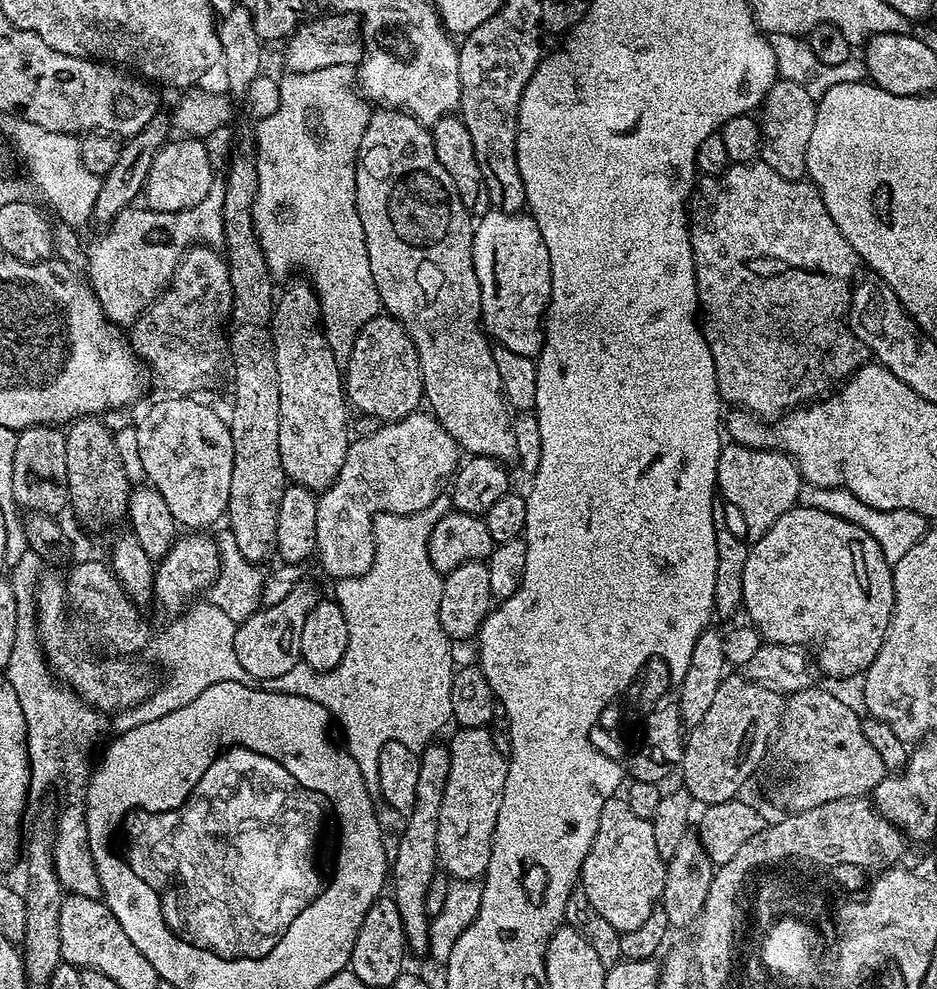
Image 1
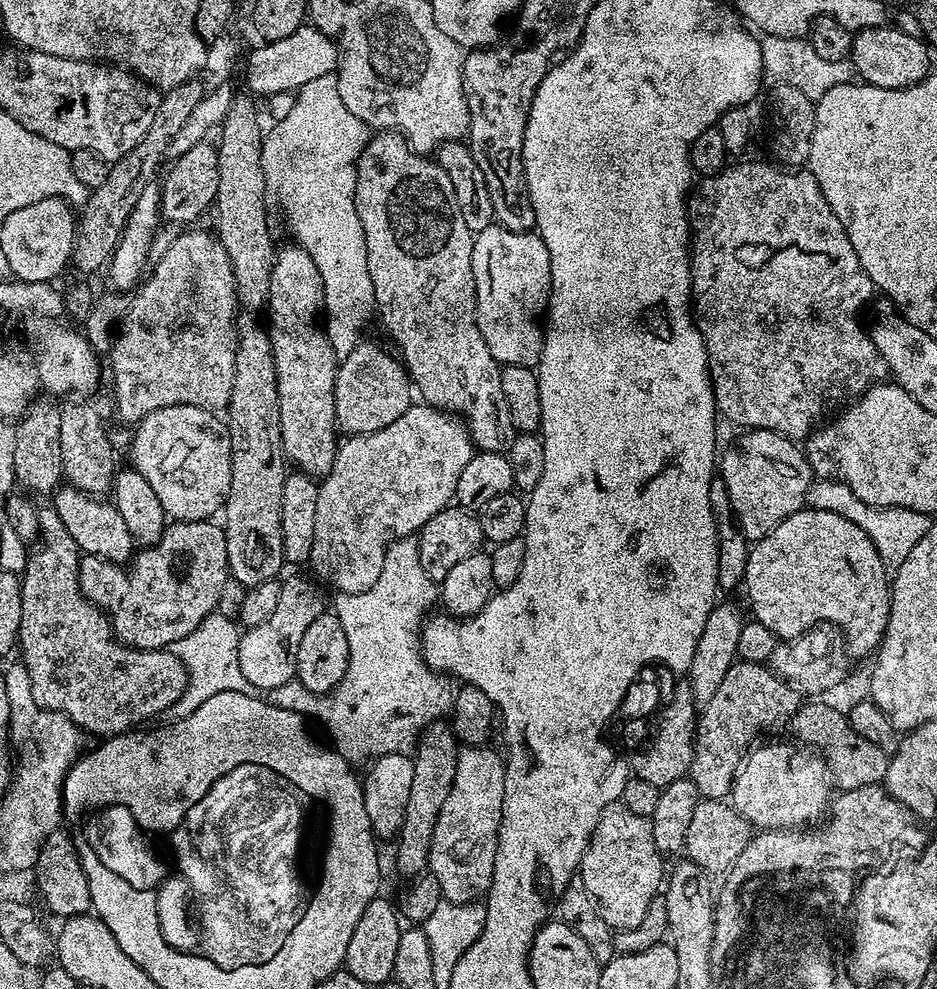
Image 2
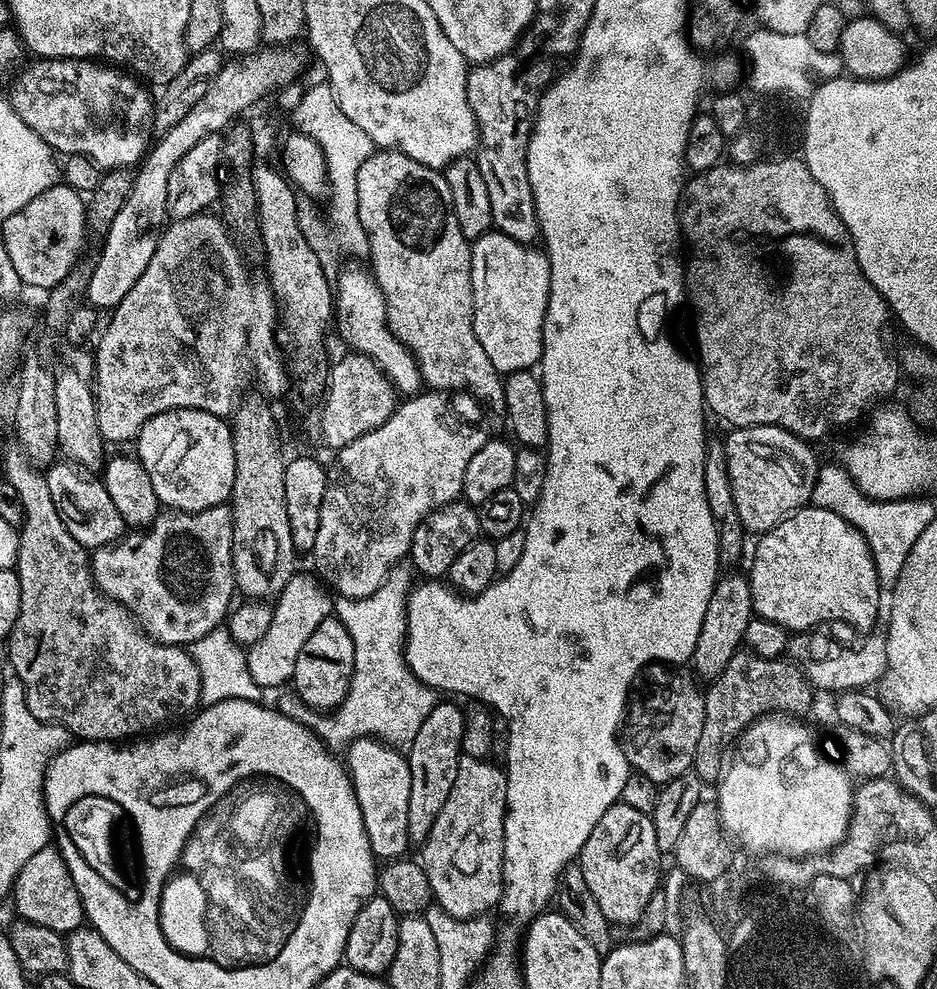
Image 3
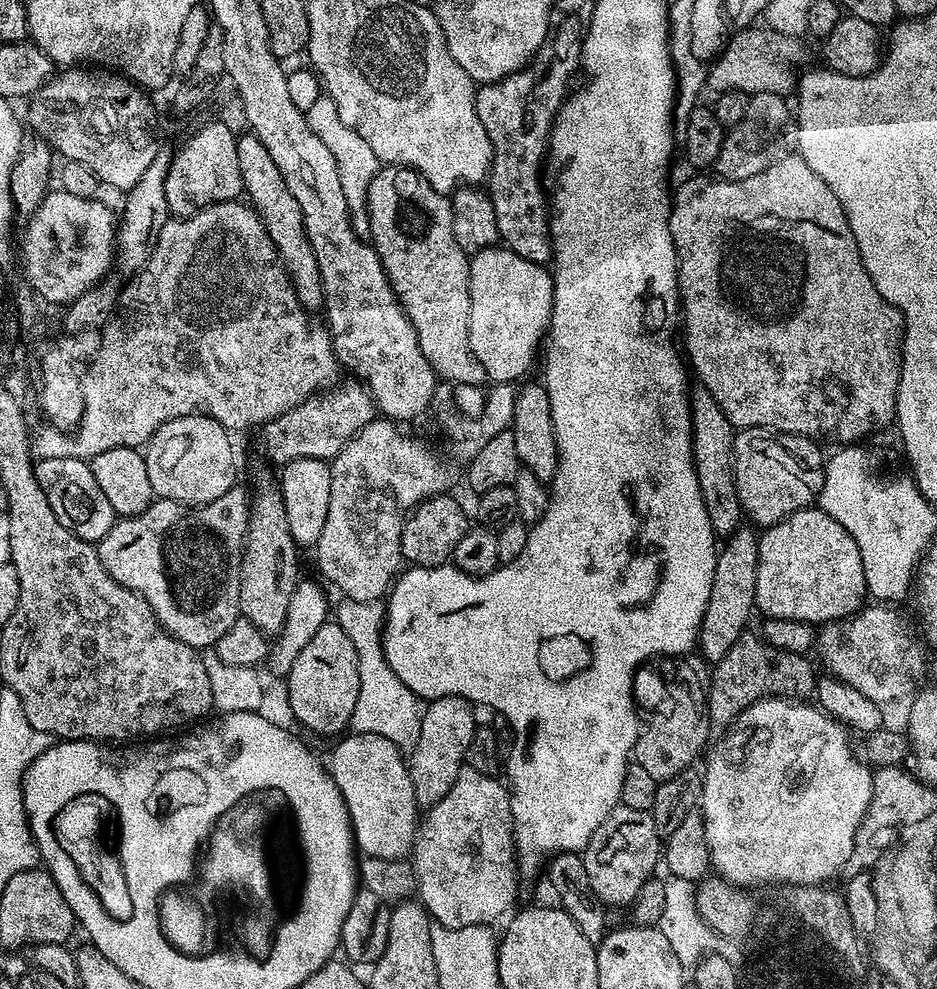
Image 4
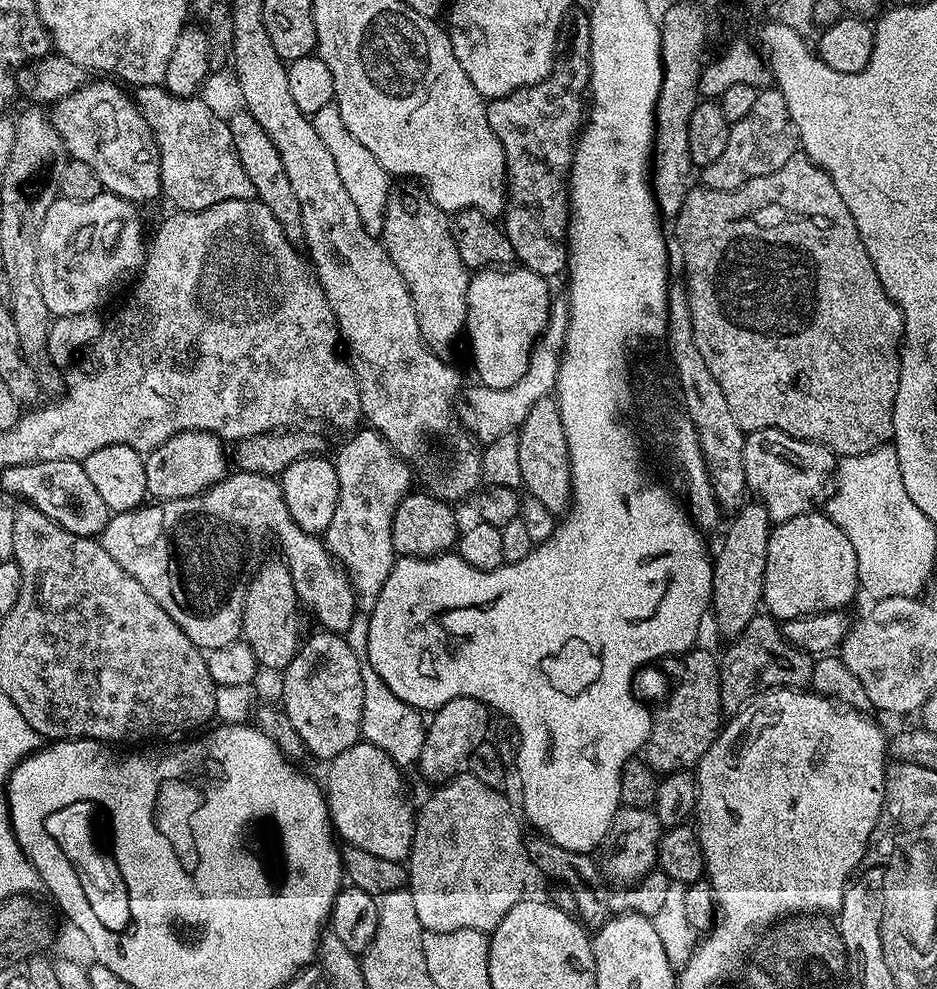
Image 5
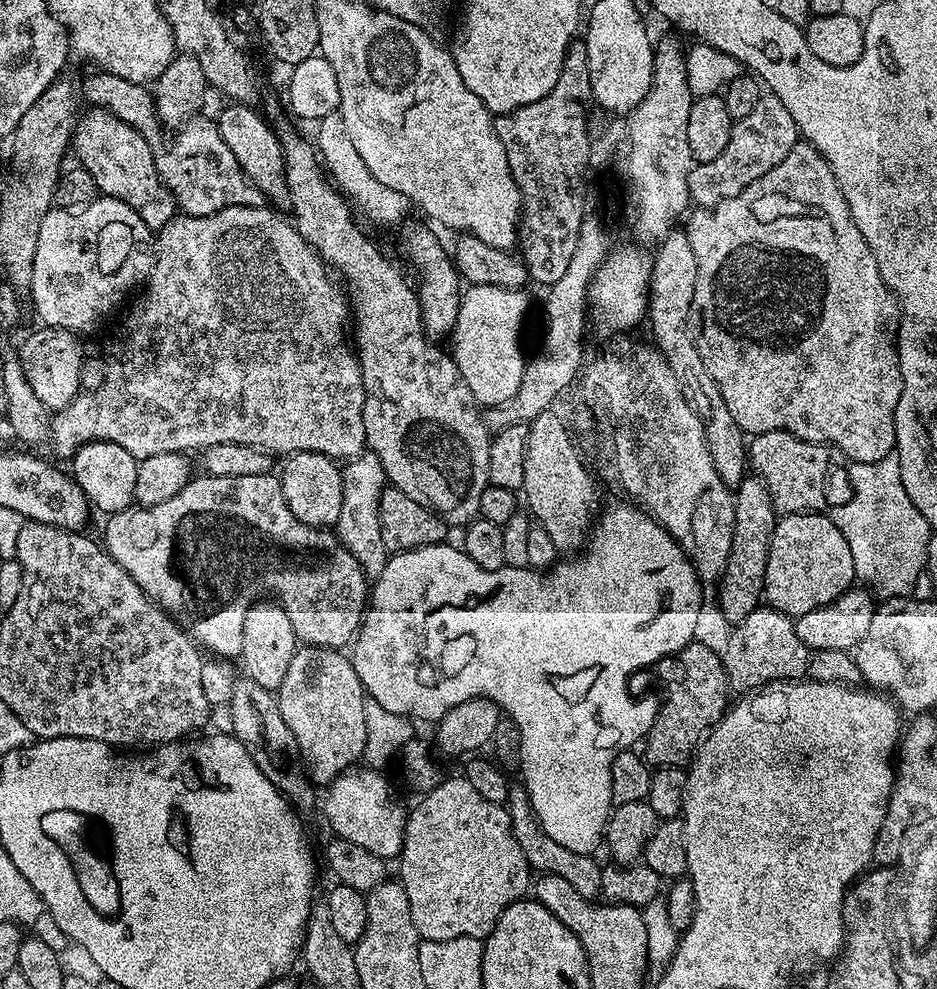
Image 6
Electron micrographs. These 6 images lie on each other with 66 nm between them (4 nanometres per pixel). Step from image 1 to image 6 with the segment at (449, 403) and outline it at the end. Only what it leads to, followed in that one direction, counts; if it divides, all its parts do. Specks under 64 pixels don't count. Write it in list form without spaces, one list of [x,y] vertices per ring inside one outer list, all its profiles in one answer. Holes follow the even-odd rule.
[[[408,224],[404,228],[404,252],[408,255],[410,263],[416,267],[420,275],[421,284],[418,284],[418,295],[420,297],[420,312],[424,316],[424,331],[429,337],[447,337],[456,325],[458,310],[460,309],[460,297],[462,295],[462,281],[453,257],[440,245],[440,240],[427,228],[429,225]]]

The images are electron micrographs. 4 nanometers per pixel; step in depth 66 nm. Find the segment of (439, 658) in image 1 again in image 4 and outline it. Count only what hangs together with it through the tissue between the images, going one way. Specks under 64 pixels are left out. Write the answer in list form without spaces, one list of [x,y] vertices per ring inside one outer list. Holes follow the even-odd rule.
[[[344,598],[341,604],[334,608],[335,623],[350,634],[350,642],[354,642],[354,650],[358,650],[358,702],[354,702],[354,714],[350,725],[352,732],[365,732],[366,734],[382,734],[382,738],[390,738],[394,746],[401,750],[411,750],[418,742],[418,730],[422,730],[425,701],[421,700],[414,690],[406,686],[390,670],[384,657],[382,643],[382,621],[384,608],[379,603],[363,604]]]

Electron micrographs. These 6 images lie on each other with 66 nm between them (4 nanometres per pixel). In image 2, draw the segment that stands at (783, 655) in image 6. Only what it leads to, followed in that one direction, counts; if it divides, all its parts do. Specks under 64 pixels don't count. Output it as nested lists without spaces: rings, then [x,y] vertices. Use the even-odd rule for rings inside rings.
[[[737,659],[736,663],[730,666],[730,670],[726,670],[726,678],[722,678],[718,691],[714,693],[714,698],[710,698],[710,702],[703,704],[698,712],[696,734],[692,742],[694,758],[690,778],[694,786],[698,786],[701,797],[706,800],[724,800],[732,791],[736,772],[746,753],[761,739],[760,732],[766,731],[771,724],[776,724],[779,720],[791,721],[801,703],[801,693],[794,691],[778,673],[768,667],[767,663],[755,664]]]

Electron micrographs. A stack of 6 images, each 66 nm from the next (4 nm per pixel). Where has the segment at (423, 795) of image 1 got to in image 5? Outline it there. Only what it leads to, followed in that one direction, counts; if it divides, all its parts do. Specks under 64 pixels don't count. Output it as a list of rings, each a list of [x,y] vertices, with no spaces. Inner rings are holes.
[[[467,696],[454,698],[431,713],[424,730],[422,754],[418,769],[432,786],[447,784],[453,776],[465,767],[470,753],[486,740],[490,709],[487,704]]]

